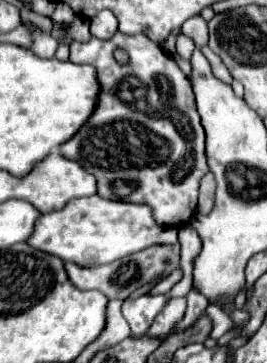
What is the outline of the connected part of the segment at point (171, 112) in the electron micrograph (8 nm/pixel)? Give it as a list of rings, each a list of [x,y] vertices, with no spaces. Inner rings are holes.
[[[117,32],[109,40],[91,38],[89,42],[71,42],[71,62],[77,64],[93,64],[97,66],[101,94],[97,110],[93,118],[75,134],[69,142],[61,146],[61,152],[67,154],[69,160],[81,162],[85,170],[93,172],[97,178],[97,194],[109,200],[147,204],[155,212],[155,220],[161,226],[185,226],[197,208],[199,182],[209,172],[205,158],[205,132],[197,114],[195,94],[191,90],[191,82],[179,70],[171,56],[163,52],[163,48],[151,42],[147,36],[127,36]],[[115,50],[125,50],[129,60],[127,64],[119,64],[113,58]],[[137,78],[145,84],[145,90],[137,90]]]

